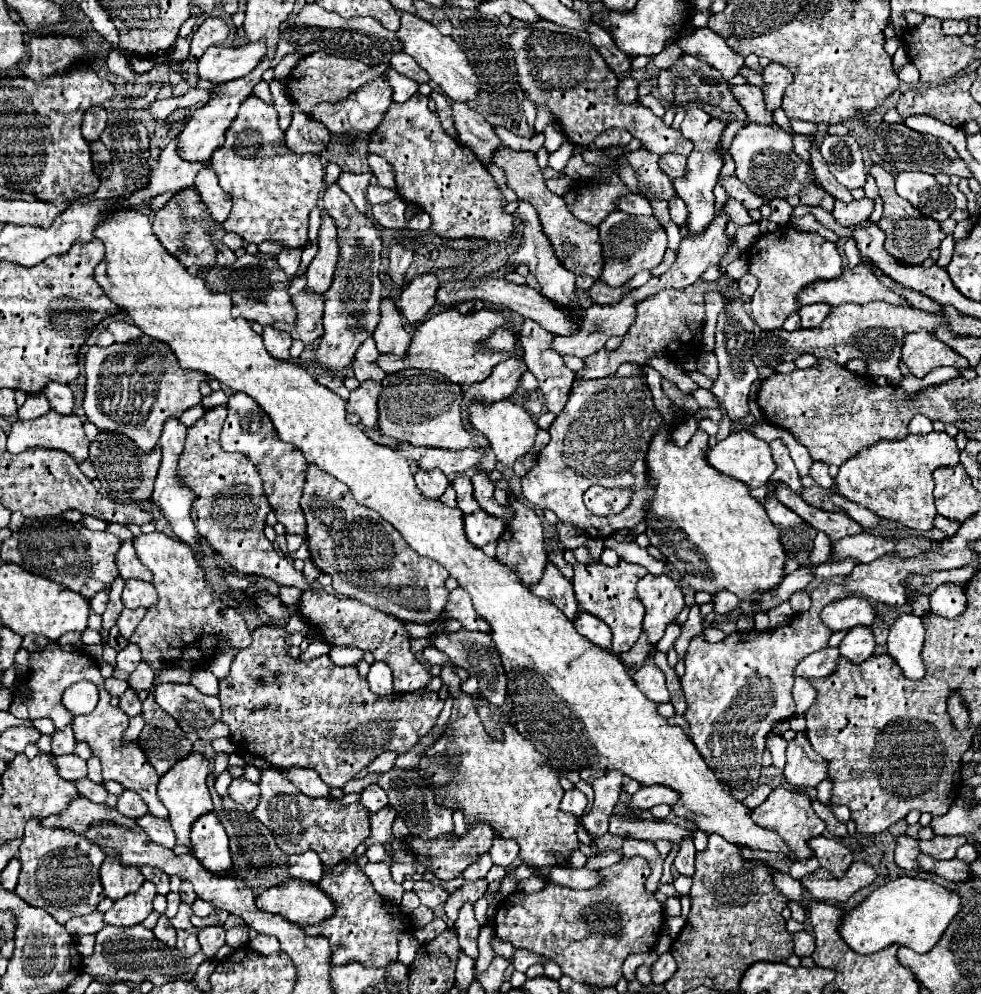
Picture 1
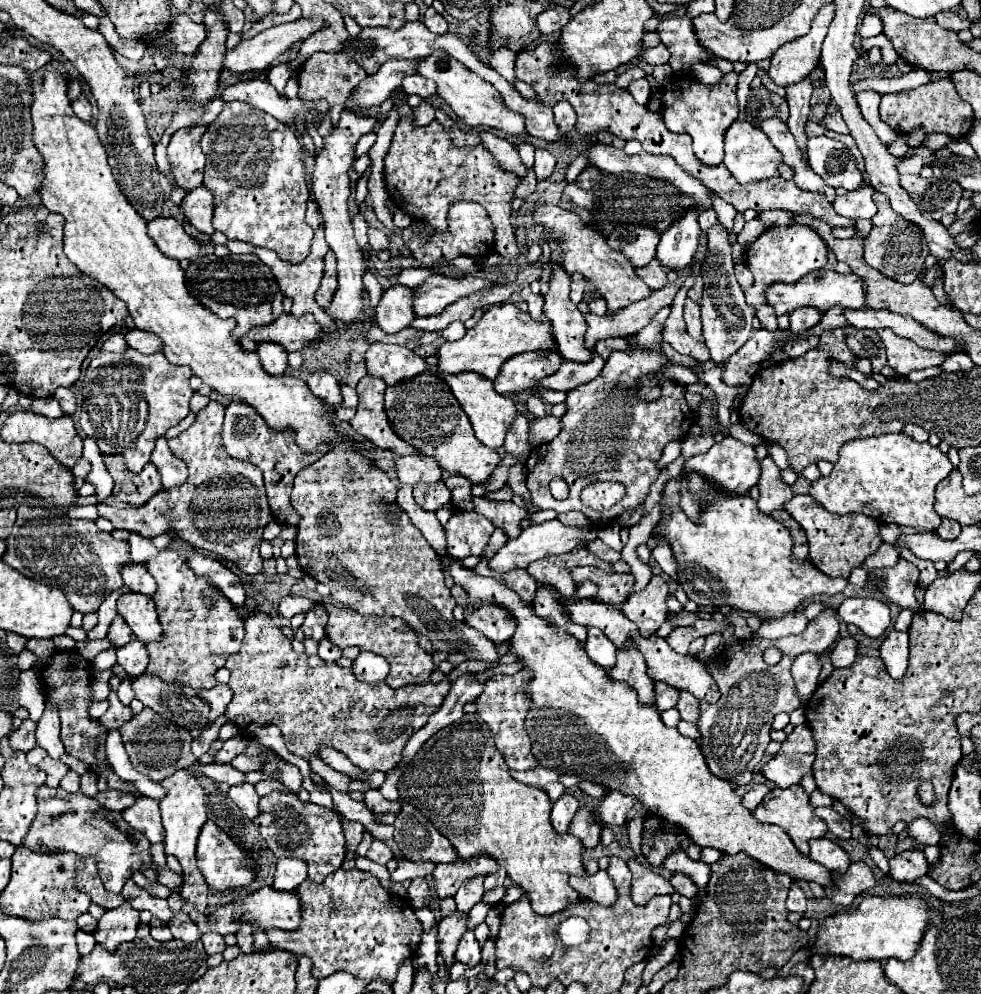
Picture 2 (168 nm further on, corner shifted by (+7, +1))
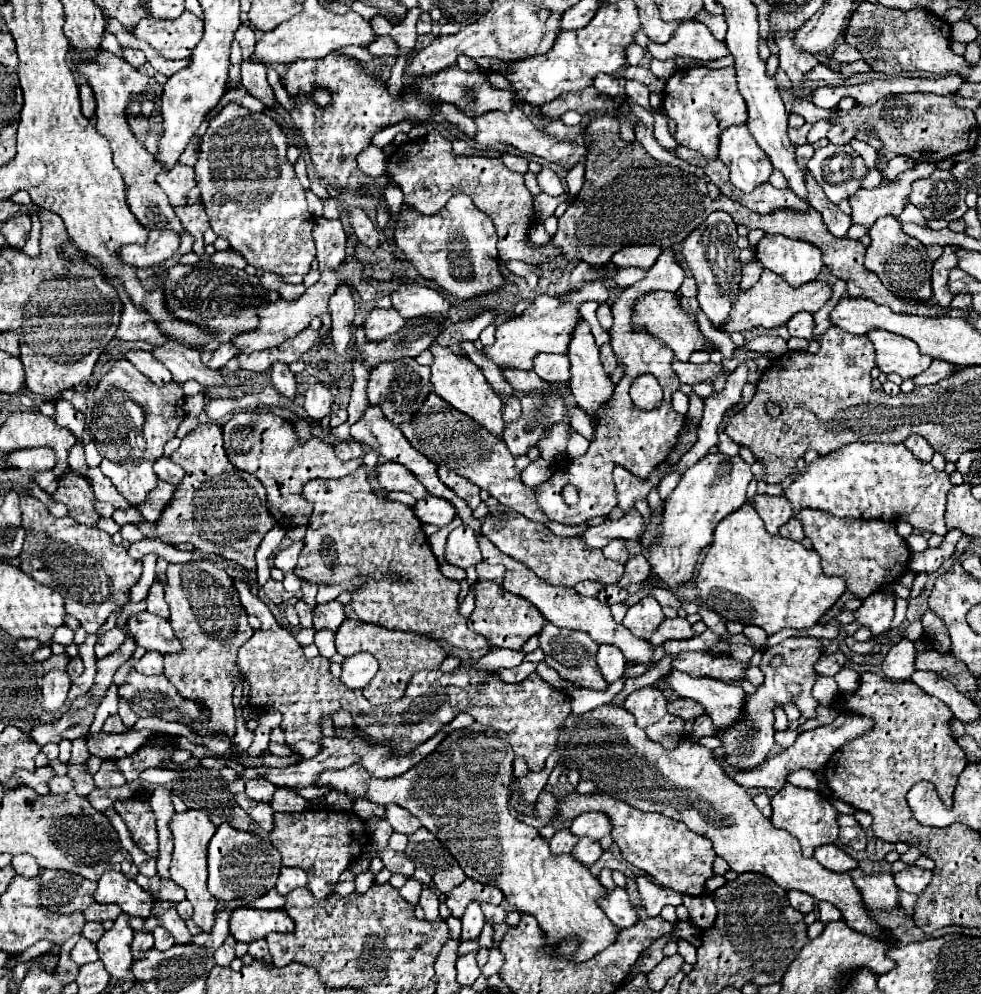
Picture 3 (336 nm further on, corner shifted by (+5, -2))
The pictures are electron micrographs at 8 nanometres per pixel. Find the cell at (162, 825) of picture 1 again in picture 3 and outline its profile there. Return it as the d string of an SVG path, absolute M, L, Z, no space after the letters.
M132 798L130 802L118 802L116 812L122 816L124 824L128 826L132 840L150 856L158 852L158 834L156 834L156 818L146 800Z

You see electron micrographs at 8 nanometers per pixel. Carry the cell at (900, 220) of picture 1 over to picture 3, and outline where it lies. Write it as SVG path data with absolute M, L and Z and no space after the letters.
M890 214L874 222L874 226L870 228L870 238L872 242L866 250L864 266L870 272L876 272L880 282L896 296L912 298L912 300L932 300L932 286L930 286L932 260L926 252L926 246L920 240L904 234L900 220Z

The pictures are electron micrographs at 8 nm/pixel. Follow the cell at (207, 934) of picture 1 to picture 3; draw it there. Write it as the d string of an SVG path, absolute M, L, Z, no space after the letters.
M228 936L228 938L224 940L224 944L222 944L218 950L214 950L214 960L216 960L218 966L228 966L228 964L236 958L236 954L234 954L234 944L236 944L236 940L234 940L232 936Z

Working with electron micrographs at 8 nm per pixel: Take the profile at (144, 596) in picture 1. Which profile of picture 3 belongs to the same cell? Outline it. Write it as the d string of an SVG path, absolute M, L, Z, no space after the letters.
M148 610L132 614L126 620L124 630L134 638L136 646L142 646L146 650L156 650L160 654L182 650L170 622L166 618L158 618Z

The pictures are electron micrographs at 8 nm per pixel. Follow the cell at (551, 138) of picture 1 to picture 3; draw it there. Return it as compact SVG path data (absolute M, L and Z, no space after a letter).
M542 166L542 170L538 172L538 186L542 192L550 194L550 196L560 196L564 194L562 190L562 184L560 184L560 178L556 176L554 170L550 170L548 166Z

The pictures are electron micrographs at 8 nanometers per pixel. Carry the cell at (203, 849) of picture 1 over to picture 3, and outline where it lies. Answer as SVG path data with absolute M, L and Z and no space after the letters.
M220 824L208 844L208 890L224 902L234 898L258 898L274 888L280 866L280 854L268 840Z

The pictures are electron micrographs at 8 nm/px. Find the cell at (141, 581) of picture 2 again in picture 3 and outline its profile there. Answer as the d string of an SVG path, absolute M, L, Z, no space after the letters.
M154 582L148 590L148 596L146 596L146 608L162 618L168 618L168 606L166 606L166 600L164 600L164 590L162 590L162 584L160 582Z

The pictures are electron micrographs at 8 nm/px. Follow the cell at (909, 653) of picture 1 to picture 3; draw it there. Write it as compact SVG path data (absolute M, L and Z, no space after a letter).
M902 638L898 644L894 644L884 662L882 662L882 672L888 680L908 680L916 672L916 648L914 642L908 638Z

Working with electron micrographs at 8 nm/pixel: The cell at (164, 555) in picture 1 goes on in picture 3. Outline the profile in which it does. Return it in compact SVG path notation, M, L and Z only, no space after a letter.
M212 560L168 564L164 594L170 606L172 630L182 644L182 652L164 654L164 676L176 686L180 696L206 704L212 710L208 726L222 730L232 740L236 724L232 690L234 678L242 676L234 658L238 648L252 636L248 616L234 590L234 580Z

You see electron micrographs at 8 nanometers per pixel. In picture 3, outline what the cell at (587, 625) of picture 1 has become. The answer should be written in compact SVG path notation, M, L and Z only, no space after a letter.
M600 644L598 654L596 654L596 662L598 662L598 668L600 668L600 672L608 684L622 678L626 658L620 652L620 648L616 648L612 644Z

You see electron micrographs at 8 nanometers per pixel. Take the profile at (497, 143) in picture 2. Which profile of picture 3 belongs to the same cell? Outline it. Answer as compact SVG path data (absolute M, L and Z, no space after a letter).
M504 152L502 154L502 162L512 170L512 172L526 172L528 170L528 160L524 156L516 156L516 154L510 154L510 152Z

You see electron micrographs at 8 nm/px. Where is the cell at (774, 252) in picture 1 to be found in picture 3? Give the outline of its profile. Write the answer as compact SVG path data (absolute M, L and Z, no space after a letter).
M774 234L762 236L756 246L756 260L770 272L782 276L792 288L816 280L824 266L818 246Z

